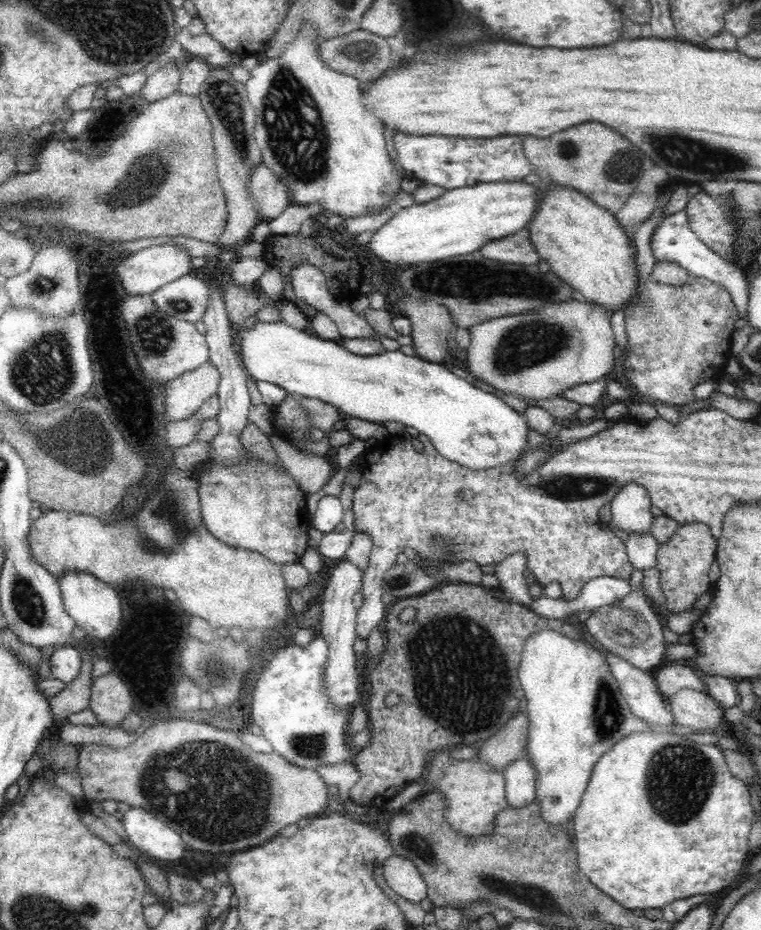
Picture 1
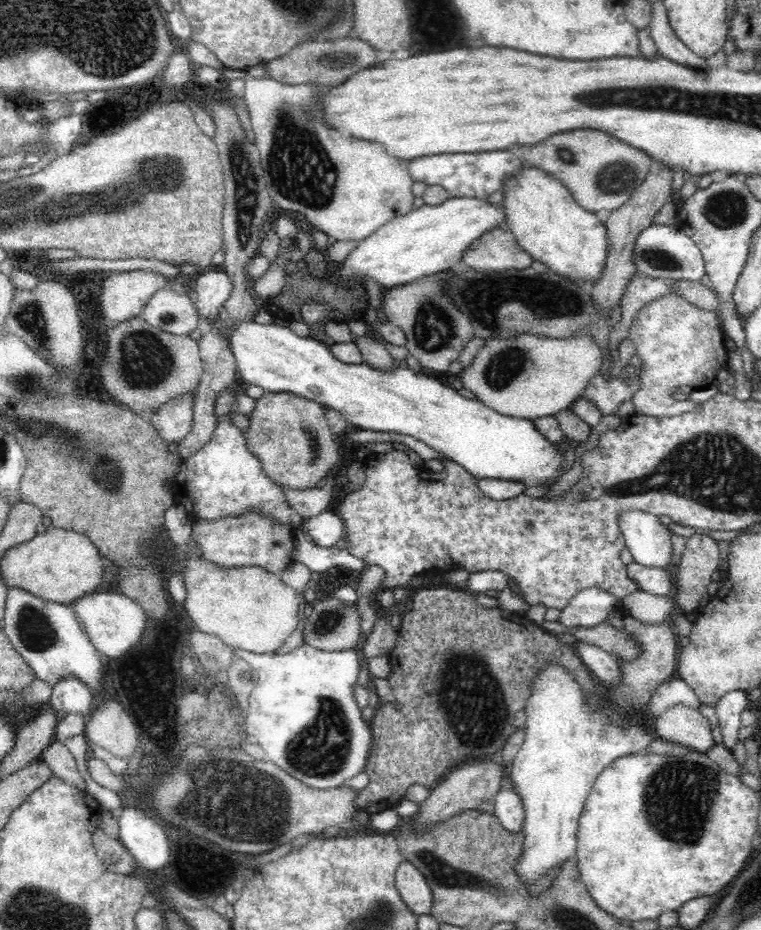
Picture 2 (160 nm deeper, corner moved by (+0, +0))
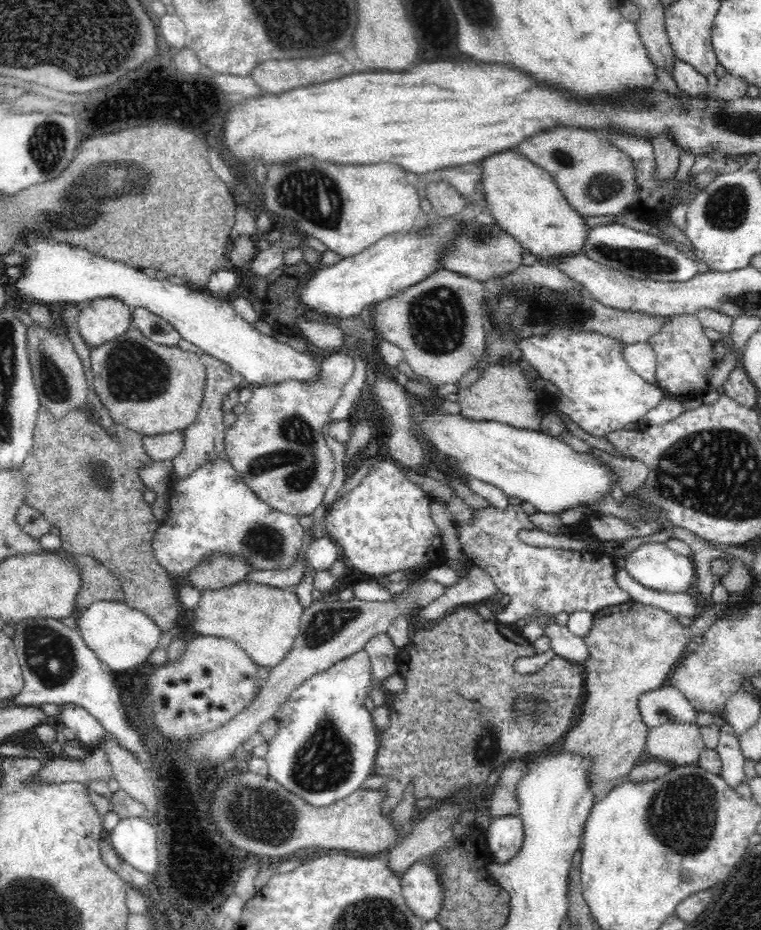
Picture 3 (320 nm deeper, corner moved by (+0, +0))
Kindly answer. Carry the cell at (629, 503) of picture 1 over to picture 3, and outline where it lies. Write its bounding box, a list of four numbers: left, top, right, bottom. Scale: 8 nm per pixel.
[625,542,699,599]

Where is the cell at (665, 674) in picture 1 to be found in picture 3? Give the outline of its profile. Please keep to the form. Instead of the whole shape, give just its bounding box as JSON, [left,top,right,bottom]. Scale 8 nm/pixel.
[637,685,696,729]

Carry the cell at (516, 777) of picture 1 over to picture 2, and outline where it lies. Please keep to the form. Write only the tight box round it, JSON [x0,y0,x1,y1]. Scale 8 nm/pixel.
[493,778,525,835]

